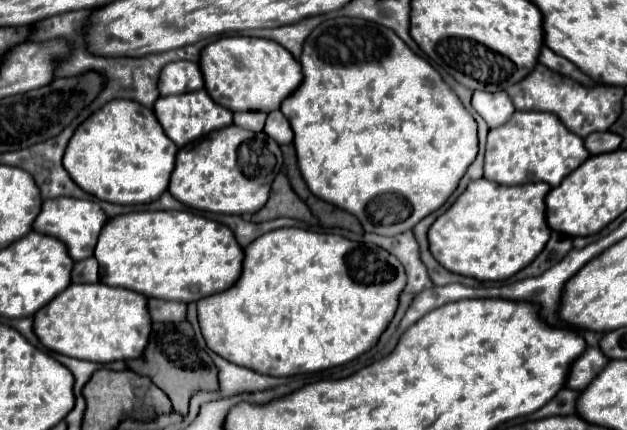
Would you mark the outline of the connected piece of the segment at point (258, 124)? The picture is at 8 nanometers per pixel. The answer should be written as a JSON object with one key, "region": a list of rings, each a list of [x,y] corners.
{"region":[[[234,113],[234,123],[248,131],[262,131],[266,123],[264,113]]]}

